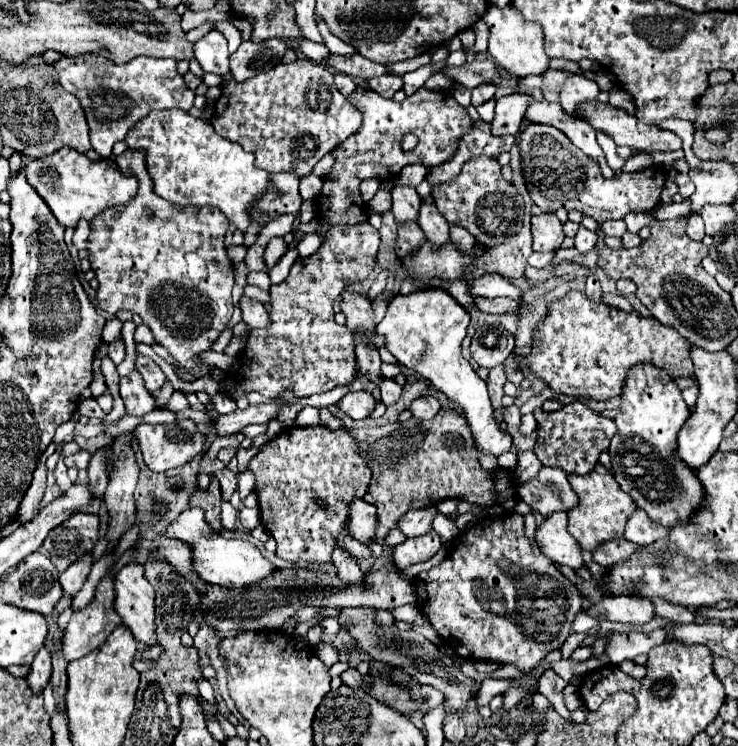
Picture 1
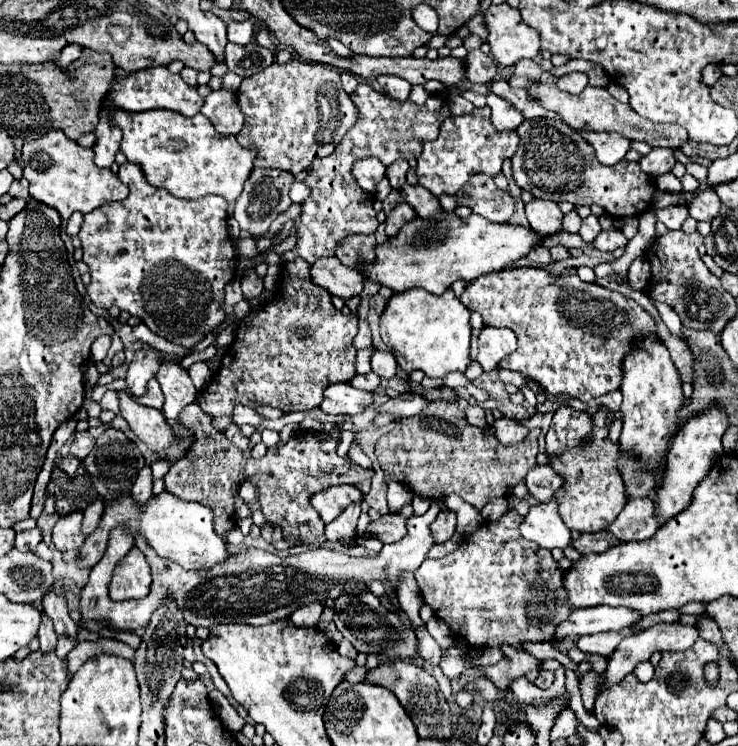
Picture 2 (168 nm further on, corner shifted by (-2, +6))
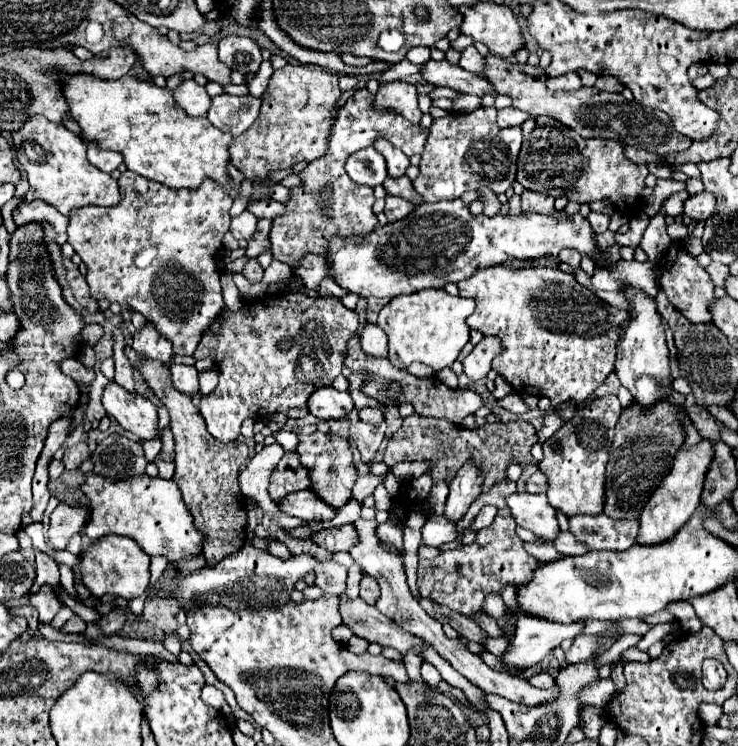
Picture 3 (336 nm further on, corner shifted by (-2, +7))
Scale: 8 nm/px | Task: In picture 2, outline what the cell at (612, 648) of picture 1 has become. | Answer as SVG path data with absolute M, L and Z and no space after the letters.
M622 628L622 630L616 630L616 632L602 632L602 634L592 634L592 636L582 636L576 646L584 654L610 656L614 652L614 648L618 646L618 642L622 642L622 638L626 638L630 632L640 632L640 630Z

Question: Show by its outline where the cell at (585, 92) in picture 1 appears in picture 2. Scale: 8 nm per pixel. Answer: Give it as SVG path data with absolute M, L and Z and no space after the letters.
M572 72L572 74L566 74L566 76L560 76L556 86L564 92L570 92L570 94L578 94L582 88L586 88L588 84L588 76L586 74L580 74L580 72Z

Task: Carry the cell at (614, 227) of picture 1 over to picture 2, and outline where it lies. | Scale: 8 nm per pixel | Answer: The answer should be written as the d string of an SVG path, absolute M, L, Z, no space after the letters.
M620 218L614 220L614 226L616 226L616 228L602 230L602 232L598 234L598 238L594 240L594 248L596 248L596 250L600 250L600 252L614 252L616 248L628 244L628 238L618 230L618 228L622 226L622 220L620 220Z

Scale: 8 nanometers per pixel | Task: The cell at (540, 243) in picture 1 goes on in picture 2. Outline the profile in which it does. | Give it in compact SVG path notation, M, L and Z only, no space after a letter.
M534 198L526 204L526 218L540 236L552 236L562 232L562 216L564 214L560 212L556 202Z

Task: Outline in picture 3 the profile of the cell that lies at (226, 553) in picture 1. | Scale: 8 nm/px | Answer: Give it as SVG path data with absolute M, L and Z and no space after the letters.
M90 473L82 485L84 495L90 499L90 521L84 533L90 541L98 541L106 535L124 535L134 539L150 557L164 555L170 563L180 559L192 559L202 553L204 533L194 527L194 517L182 501L182 493L176 483L160 477L132 477L128 481L108 481L106 477Z

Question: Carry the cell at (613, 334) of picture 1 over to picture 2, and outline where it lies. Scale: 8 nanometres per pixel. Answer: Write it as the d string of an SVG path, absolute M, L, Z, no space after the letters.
M506 268L484 274L464 288L460 302L482 316L484 326L510 328L518 338L518 348L500 362L500 368L520 372L532 382L544 386L548 394L568 394L582 402L616 390L622 382L622 358L632 350L634 342L646 334L656 334L656 324L650 314L632 298L612 292L592 282L582 282L578 276L554 276L544 268Z

